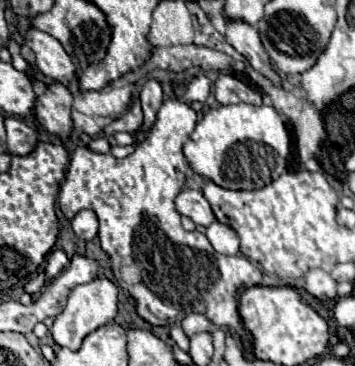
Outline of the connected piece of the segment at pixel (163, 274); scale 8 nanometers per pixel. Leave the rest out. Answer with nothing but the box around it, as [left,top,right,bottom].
[59,99,263,345]

